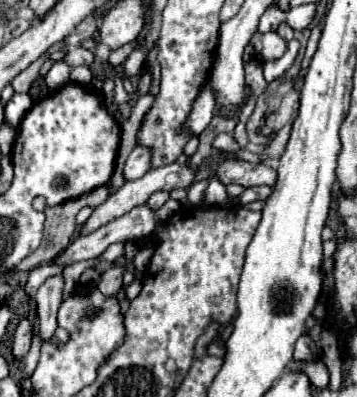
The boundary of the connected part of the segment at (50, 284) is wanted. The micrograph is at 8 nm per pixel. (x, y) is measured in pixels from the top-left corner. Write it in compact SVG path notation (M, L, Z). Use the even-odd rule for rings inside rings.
M62 274L50 276L38 290L36 294L36 310L40 316L40 334L44 342L50 340L50 336L56 330L56 314L58 306L62 302L62 288L64 288L64 278Z

